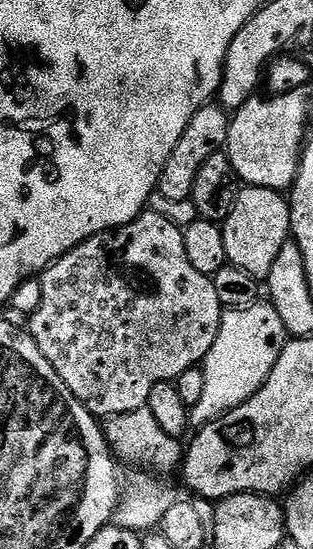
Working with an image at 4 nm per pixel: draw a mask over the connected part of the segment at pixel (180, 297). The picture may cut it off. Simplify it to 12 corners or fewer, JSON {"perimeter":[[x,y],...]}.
{"perimeter":[[144,210],[41,274],[29,334],[96,418],[202,365],[225,309]]}

